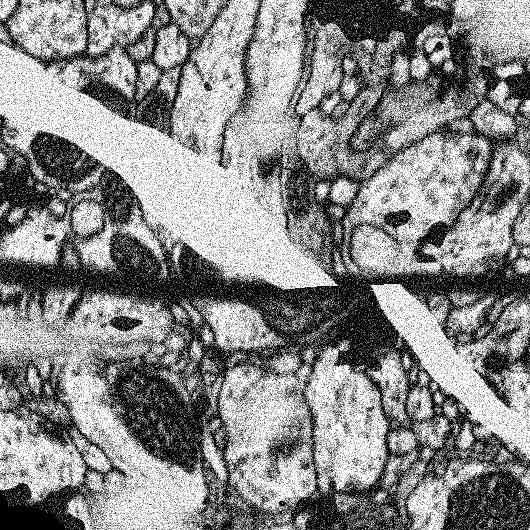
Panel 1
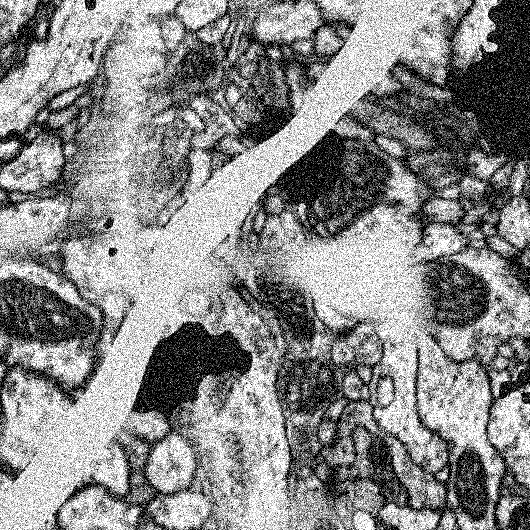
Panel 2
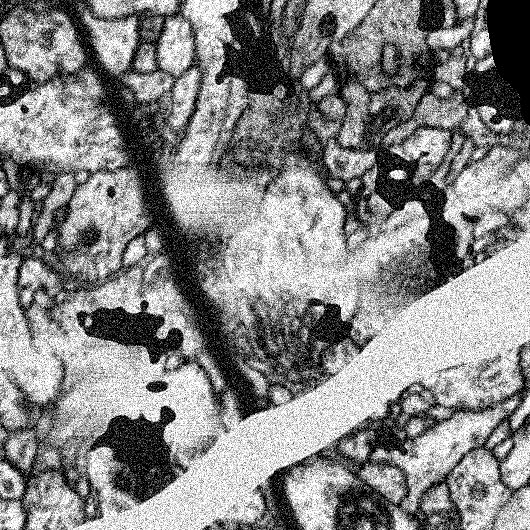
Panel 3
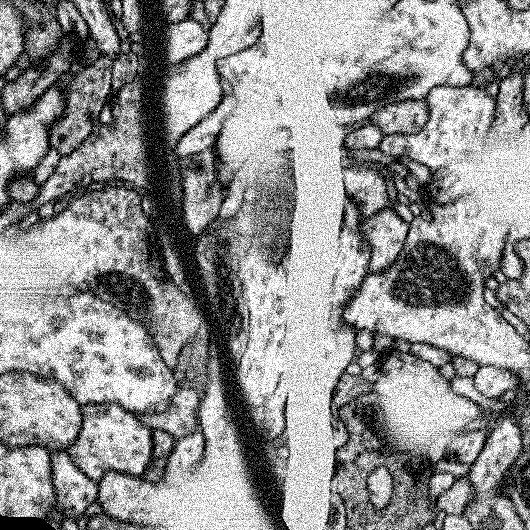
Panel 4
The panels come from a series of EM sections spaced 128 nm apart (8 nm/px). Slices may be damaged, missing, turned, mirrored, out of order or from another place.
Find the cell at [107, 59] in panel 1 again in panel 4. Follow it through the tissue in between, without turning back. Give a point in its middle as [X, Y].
[94, 353]

